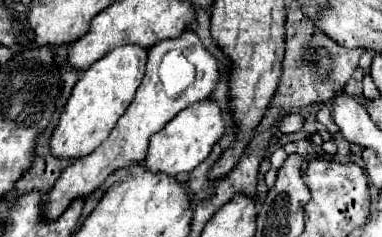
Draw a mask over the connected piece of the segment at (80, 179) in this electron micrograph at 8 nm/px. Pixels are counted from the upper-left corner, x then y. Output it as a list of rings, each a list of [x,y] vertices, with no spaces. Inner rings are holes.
[[[189,30],[183,32],[177,40],[161,40],[149,50],[149,60],[147,60],[147,70],[141,86],[137,88],[137,94],[125,114],[117,120],[117,126],[111,130],[109,138],[95,148],[95,152],[73,160],[71,166],[67,166],[51,192],[47,194],[47,204],[45,204],[45,216],[55,220],[63,214],[63,210],[81,196],[89,196],[99,184],[107,180],[107,176],[123,166],[129,166],[131,162],[141,162],[147,154],[149,138],[163,130],[163,126],[173,120],[183,108],[191,106],[193,102],[205,100],[211,96],[211,92],[217,86],[219,80],[219,66],[217,58],[205,50],[201,44],[199,36]],[[185,60],[189,66],[185,66]]]

